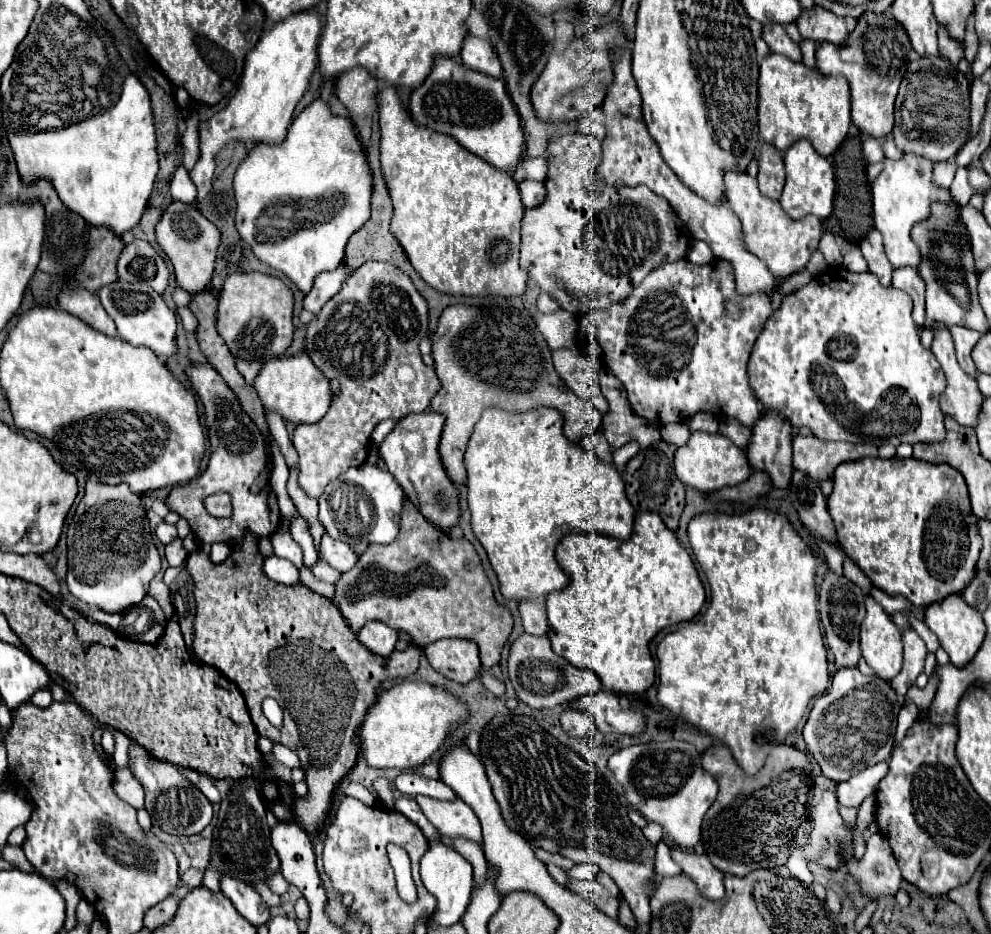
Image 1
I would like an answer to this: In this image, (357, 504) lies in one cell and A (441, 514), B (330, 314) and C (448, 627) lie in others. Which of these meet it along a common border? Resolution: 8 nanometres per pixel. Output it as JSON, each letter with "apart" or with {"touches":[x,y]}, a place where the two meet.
{"A":{"touches":[396,482]},"B":{"touches":[339,475]},"C":{"touches":[398,532]}}

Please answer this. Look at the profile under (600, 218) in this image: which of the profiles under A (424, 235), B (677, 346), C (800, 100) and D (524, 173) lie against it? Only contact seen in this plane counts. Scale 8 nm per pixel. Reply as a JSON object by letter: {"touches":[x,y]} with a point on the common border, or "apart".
{"A":{"touches":[519,249]},"B":{"touches":[635,287]},"C":"apart","D":{"touches":[547,168]}}

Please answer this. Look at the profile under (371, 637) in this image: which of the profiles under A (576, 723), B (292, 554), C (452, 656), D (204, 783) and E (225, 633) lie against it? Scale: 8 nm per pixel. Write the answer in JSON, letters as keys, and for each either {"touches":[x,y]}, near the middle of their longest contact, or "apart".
{"A":"apart","B":"apart","C":"apart","D":"apart","E":{"touches":[373,651]}}

